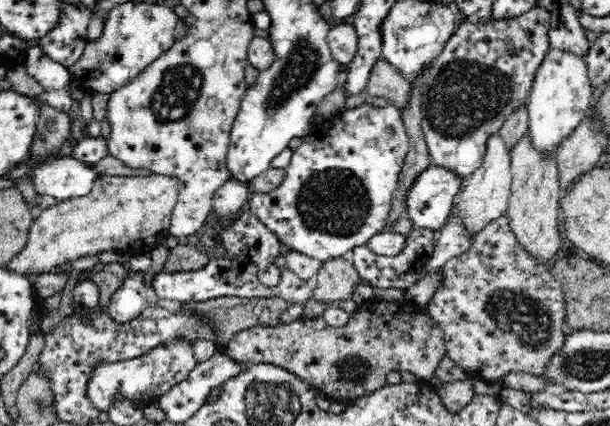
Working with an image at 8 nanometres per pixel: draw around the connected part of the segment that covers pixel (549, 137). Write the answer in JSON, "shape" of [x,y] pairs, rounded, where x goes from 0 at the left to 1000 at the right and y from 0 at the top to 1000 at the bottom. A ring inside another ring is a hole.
{"shape":[[[902,110],[893,138],[879,167],[867,235],[864,239],[867,270],[866,317],[875,345],[887,362],[910,362],[941,300],[969,265],[972,242],[972,207],[964,157],[957,134],[944,134],[933,122]]]}

